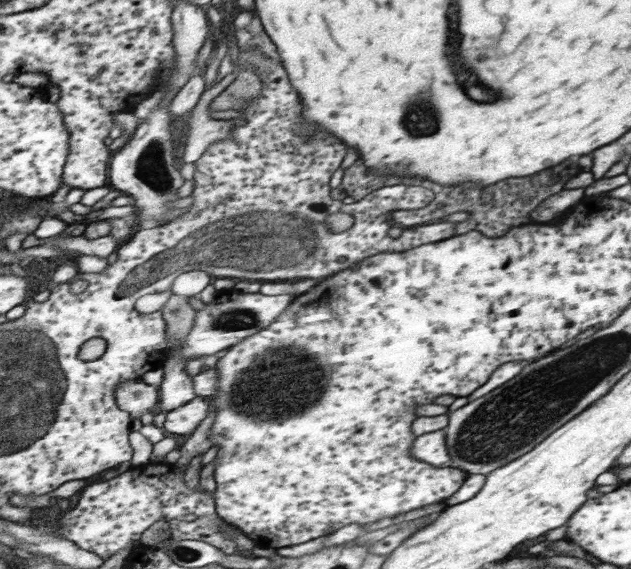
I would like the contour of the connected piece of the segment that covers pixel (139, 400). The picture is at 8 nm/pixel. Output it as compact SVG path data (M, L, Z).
M141 379L127 380L117 388L117 404L137 420L143 413L158 411L159 386L147 385Z

